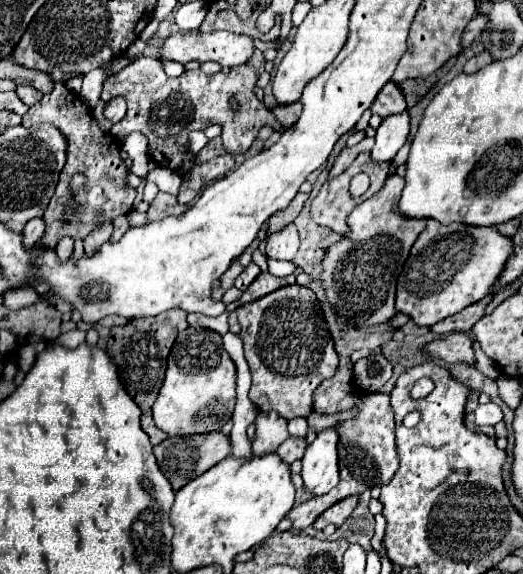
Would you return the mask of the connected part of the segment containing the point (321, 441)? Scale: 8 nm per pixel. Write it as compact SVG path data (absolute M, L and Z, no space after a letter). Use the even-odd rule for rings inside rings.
M329 428L317 434L313 444L307 446L303 456L303 470L301 470L301 478L307 494L323 496L337 486L339 482L337 440L339 436L335 428Z

